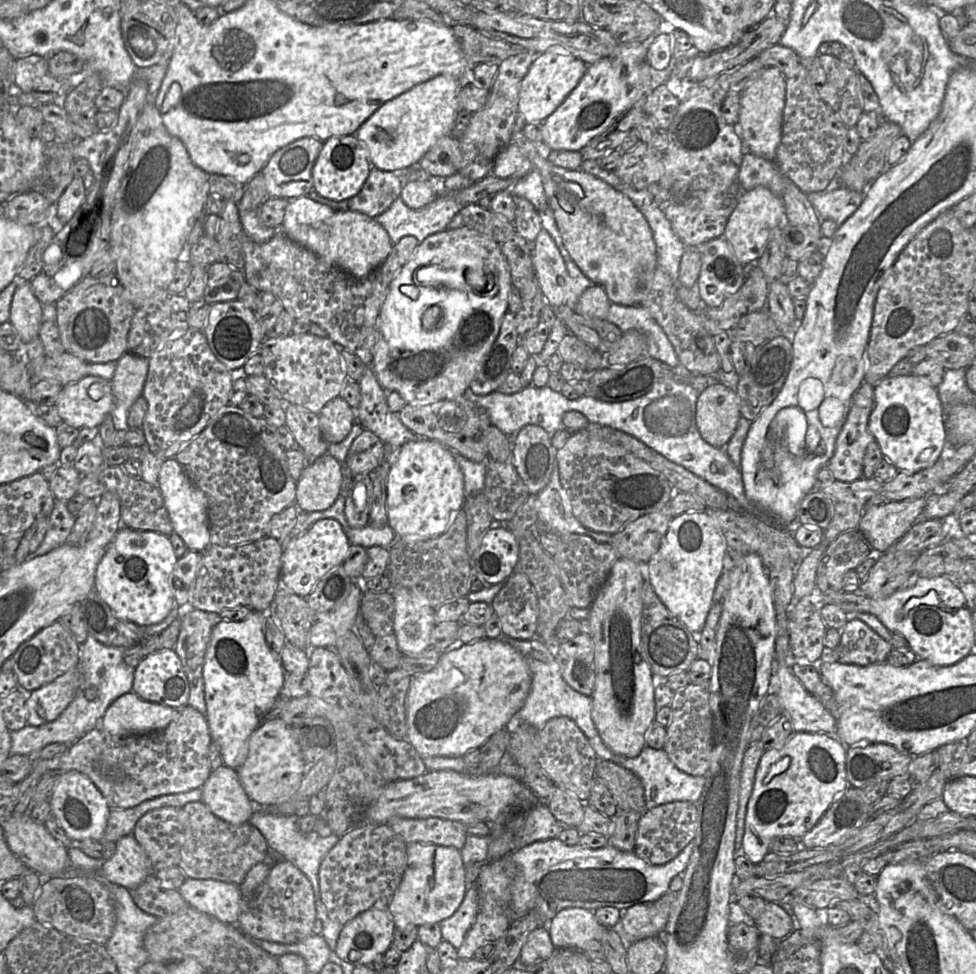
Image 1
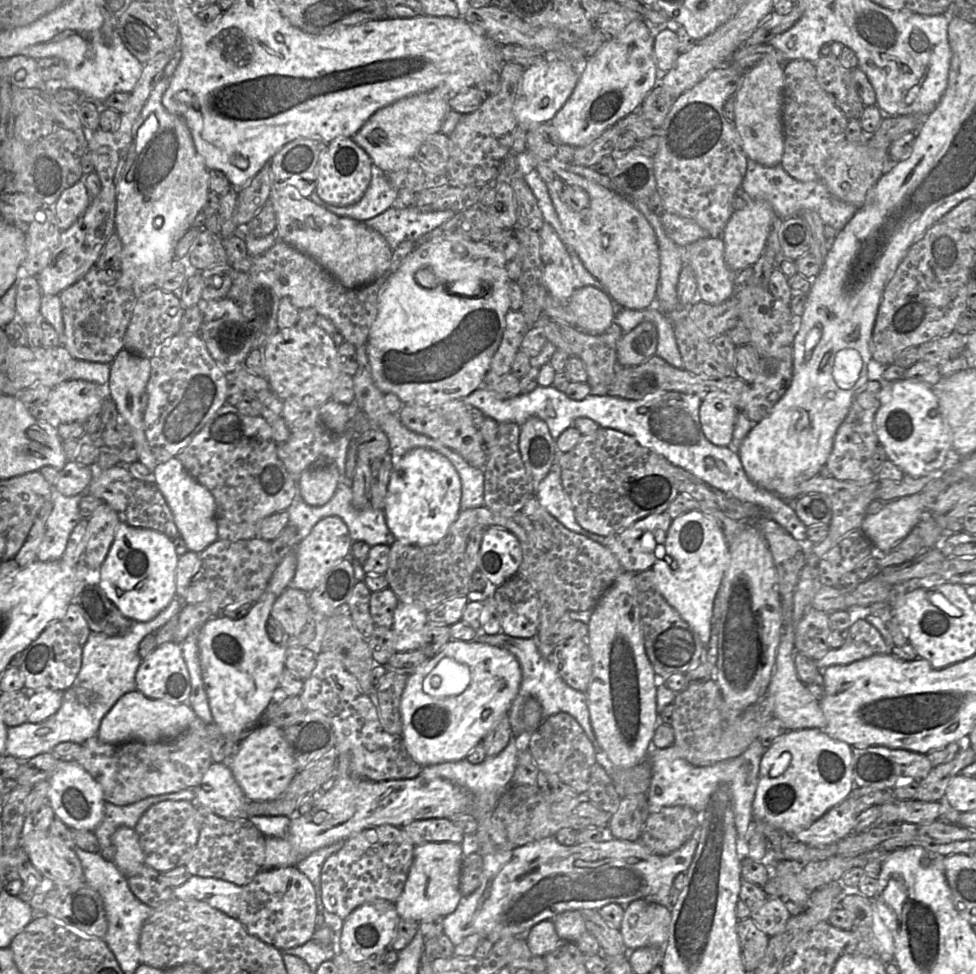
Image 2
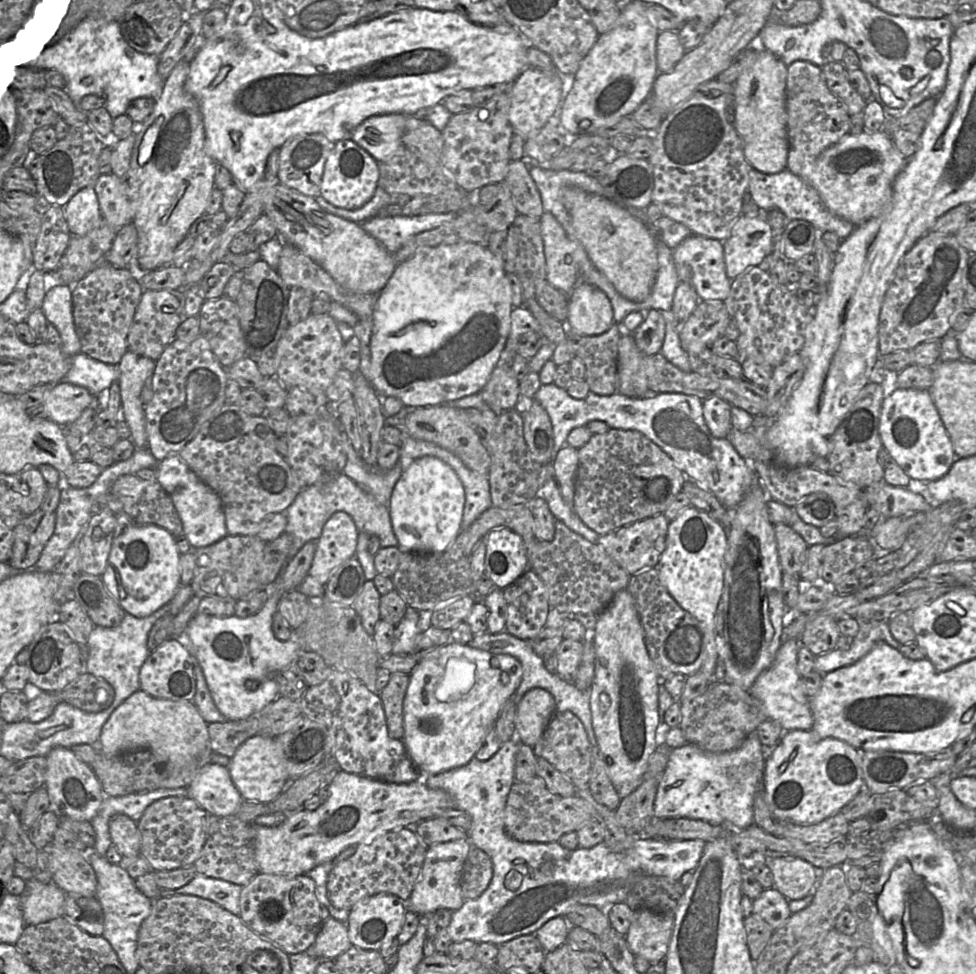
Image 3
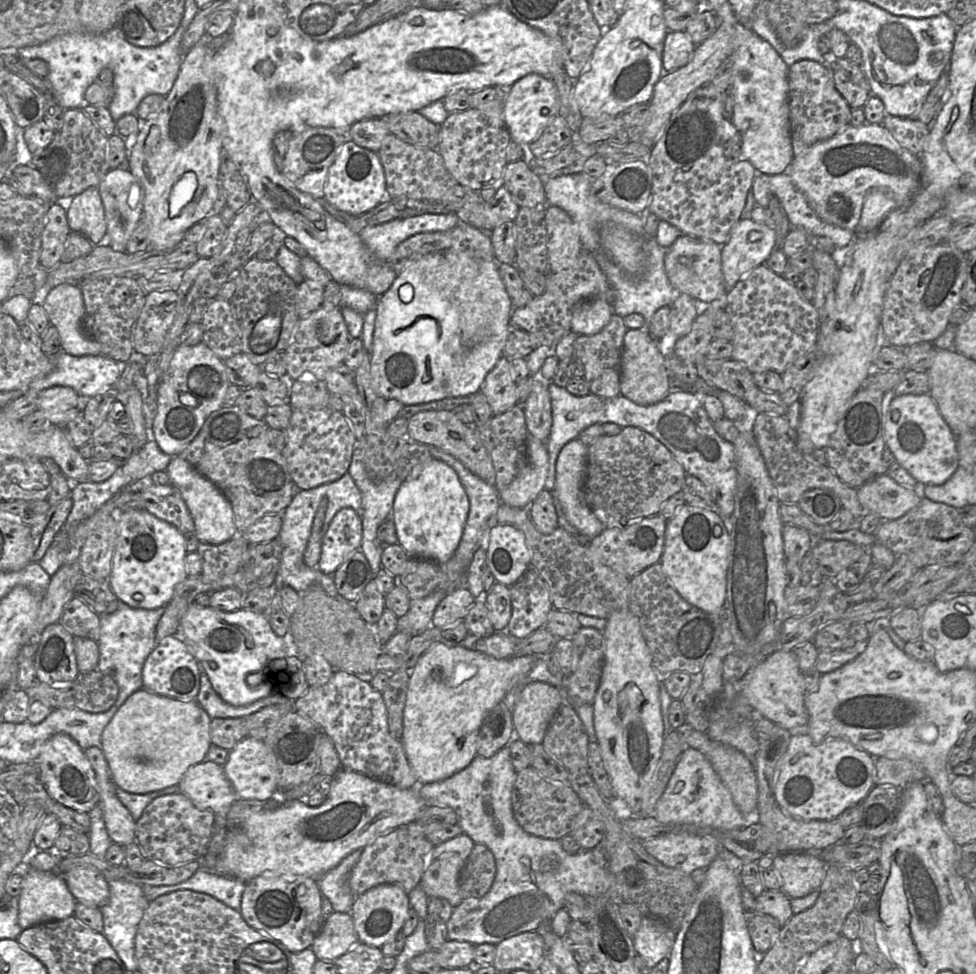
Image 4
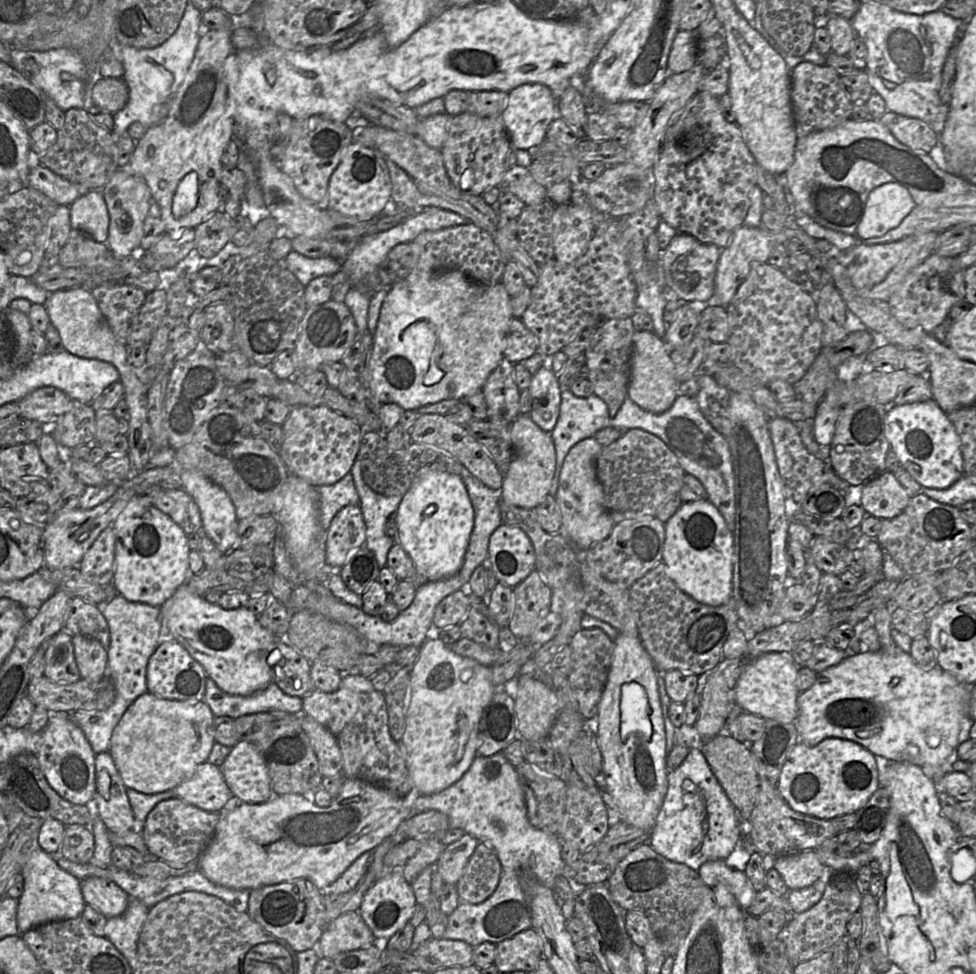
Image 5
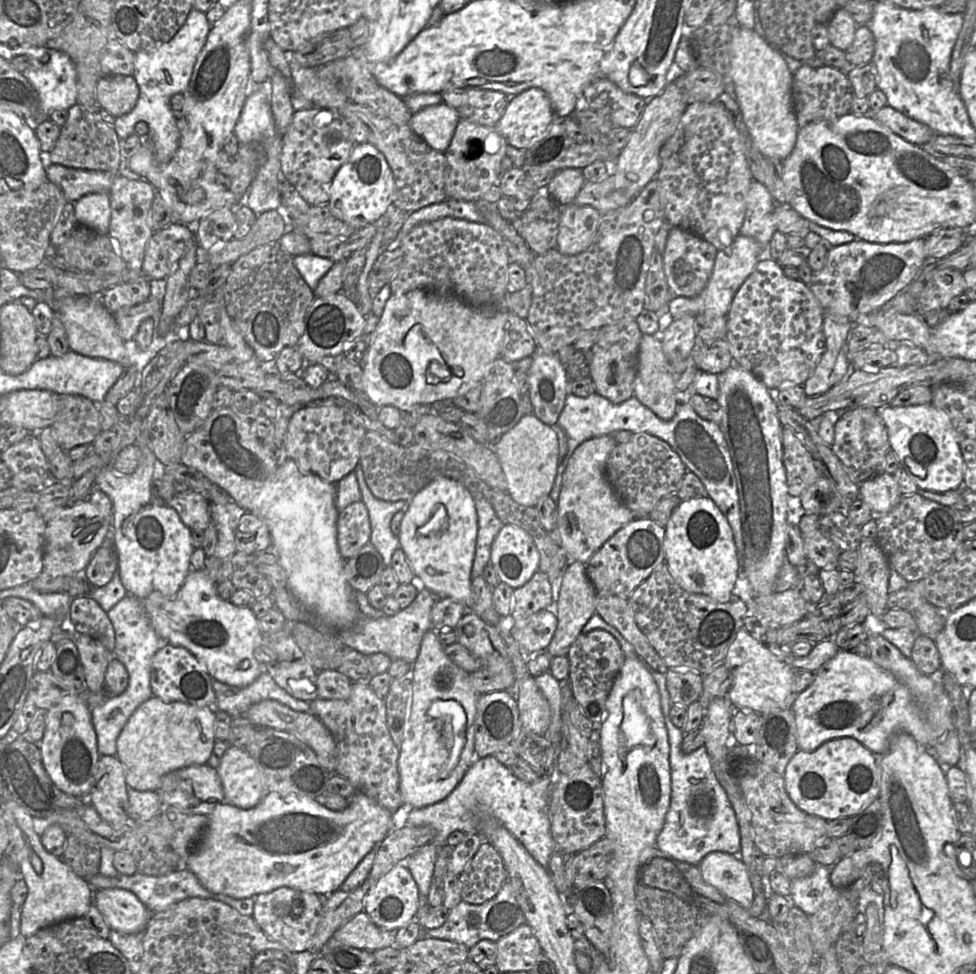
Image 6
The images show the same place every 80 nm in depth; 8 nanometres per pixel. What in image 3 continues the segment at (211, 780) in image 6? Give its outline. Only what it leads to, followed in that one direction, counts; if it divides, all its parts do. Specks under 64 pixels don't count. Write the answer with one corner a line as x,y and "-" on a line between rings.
212,762
203,766
186,788
188,797
195,800
210,815
235,815
244,801
227,766

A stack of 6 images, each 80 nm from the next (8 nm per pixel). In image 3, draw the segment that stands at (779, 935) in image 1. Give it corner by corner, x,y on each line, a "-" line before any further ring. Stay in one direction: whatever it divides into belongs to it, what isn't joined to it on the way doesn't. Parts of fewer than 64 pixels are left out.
775,888
765,889
753,901
752,914
767,922
776,930
783,926
792,914
787,898

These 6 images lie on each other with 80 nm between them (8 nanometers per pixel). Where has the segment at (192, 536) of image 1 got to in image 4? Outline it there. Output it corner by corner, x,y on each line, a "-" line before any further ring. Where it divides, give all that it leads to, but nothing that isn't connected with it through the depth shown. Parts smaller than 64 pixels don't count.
179,456
171,459
166,472
171,479
172,485
179,489
193,517
195,524
194,533
200,542
221,544
238,535
234,523
232,505
213,482

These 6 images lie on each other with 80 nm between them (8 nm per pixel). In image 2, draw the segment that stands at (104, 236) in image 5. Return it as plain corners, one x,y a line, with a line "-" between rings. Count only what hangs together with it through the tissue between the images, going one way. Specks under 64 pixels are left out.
84,179
67,188
56,201
55,213
62,231
68,229
85,212
91,202

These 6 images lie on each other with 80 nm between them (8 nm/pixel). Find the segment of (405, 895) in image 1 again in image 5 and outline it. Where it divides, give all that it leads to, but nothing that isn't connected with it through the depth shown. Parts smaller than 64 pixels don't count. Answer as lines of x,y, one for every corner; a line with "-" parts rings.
464,833
461,838
445,846
436,861
445,883
457,884
478,842
474,836

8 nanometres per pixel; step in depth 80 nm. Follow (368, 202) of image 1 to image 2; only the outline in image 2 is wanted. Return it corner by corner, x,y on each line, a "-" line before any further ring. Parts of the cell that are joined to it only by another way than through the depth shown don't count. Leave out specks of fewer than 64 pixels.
372,166
372,178
361,200
351,206
338,207
324,202
316,192
310,195
310,199
317,205
330,212
366,222
393,207
399,192
390,184
386,173

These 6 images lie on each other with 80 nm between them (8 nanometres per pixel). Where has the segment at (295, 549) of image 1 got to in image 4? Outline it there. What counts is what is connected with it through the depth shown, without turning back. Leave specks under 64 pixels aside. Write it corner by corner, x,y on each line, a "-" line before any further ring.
352,508
338,511
323,537
317,568
332,576
350,554
360,549
362,536
361,512

